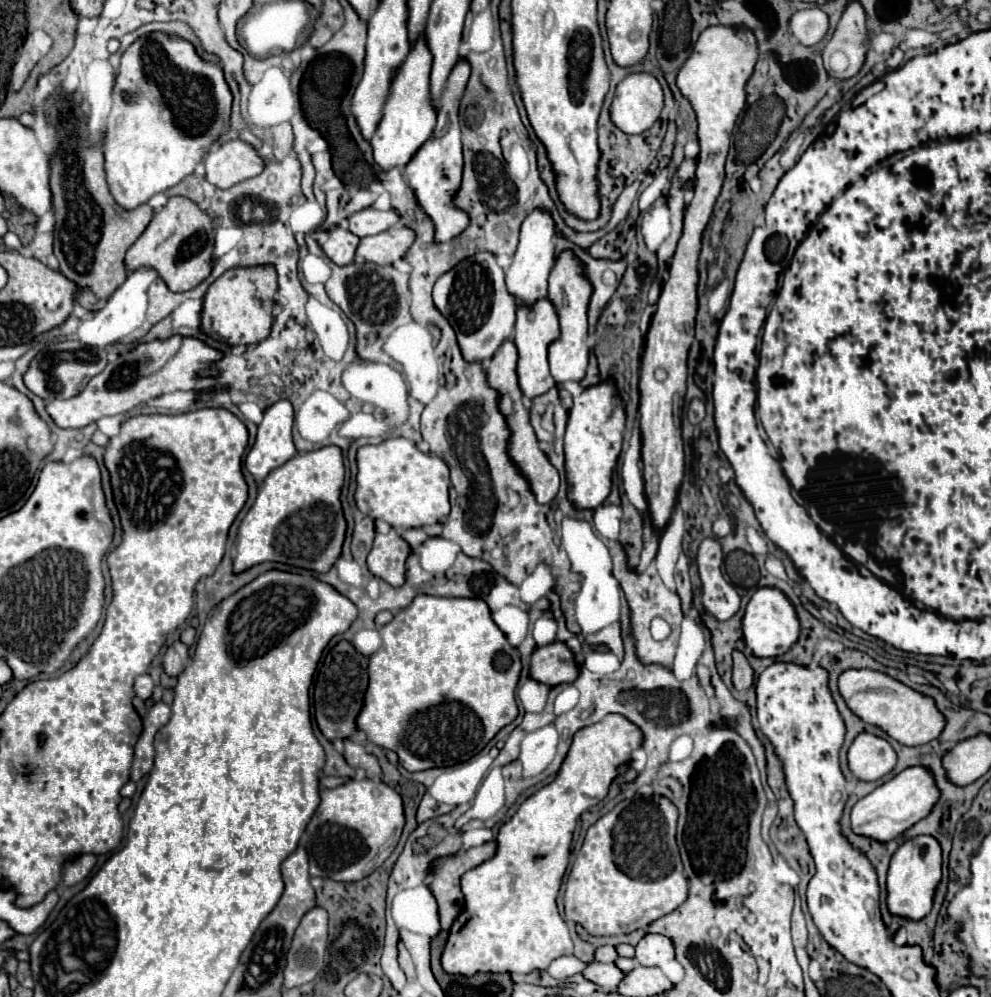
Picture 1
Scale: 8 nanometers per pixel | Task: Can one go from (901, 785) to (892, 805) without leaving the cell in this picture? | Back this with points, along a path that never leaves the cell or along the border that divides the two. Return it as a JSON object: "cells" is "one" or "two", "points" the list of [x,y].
{"cells":"one","points":[[898,795]]}

